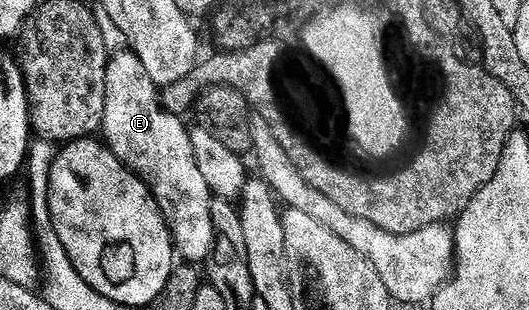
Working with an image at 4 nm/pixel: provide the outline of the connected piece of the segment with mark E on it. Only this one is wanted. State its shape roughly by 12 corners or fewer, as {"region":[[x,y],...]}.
{"region":[[134,52],[106,66],[104,143],[149,187],[191,265],[215,197],[182,117]]}

